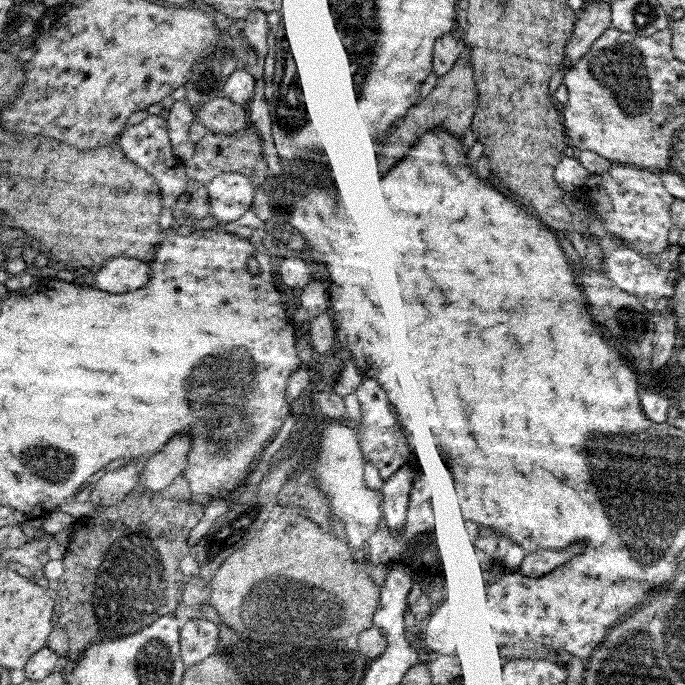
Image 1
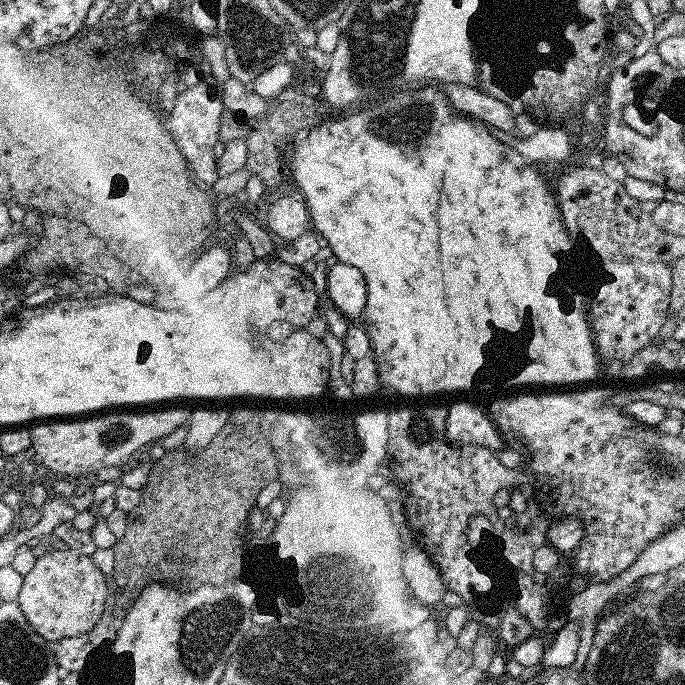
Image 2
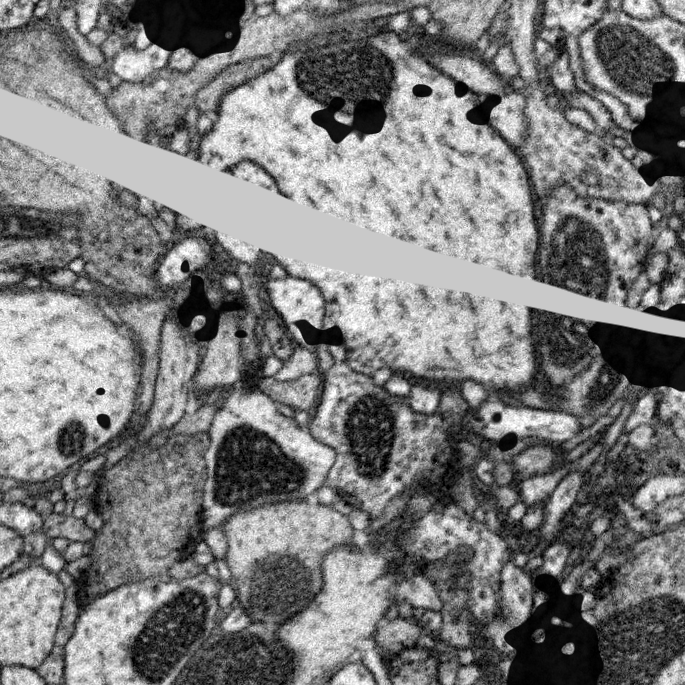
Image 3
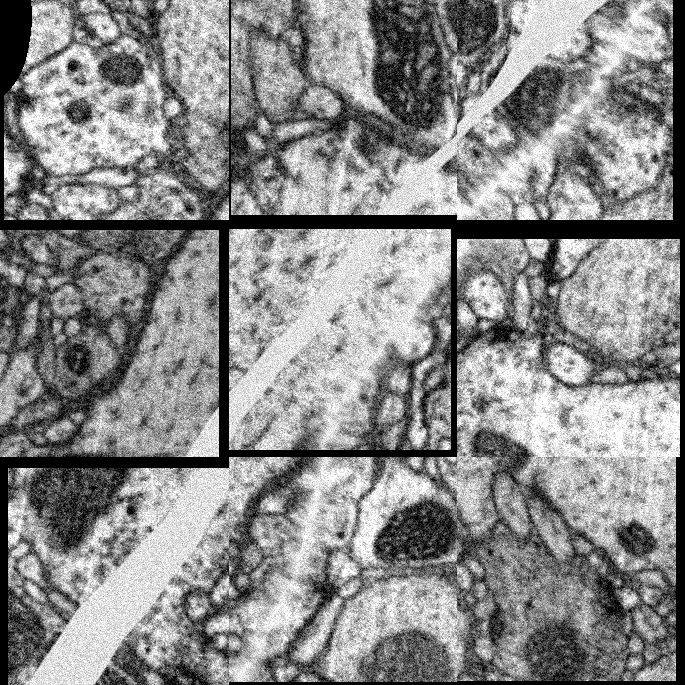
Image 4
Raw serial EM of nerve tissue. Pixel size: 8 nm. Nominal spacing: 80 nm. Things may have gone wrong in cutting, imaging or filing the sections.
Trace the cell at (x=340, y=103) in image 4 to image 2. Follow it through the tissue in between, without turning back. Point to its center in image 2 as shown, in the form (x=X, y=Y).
(x=494, y=113)

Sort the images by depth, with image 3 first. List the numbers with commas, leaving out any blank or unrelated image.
3, 2, 4, 1

